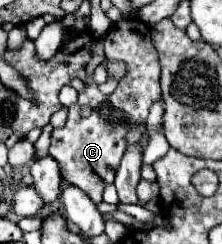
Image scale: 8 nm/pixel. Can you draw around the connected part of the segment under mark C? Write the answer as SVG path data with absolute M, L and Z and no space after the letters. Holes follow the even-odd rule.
M137 18L115 22L113 30L103 38L107 58L123 60L127 64L127 76L119 82L111 96L105 96L97 84L89 78L87 88L79 92L79 100L69 108L67 124L51 134L49 156L53 156L67 182L83 188L93 200L101 200L101 182L113 182L115 170L127 148L127 130L131 126L145 126L151 106L161 98L159 86L159 58L149 38L149 26ZM81 106L91 106L89 116L81 116Z

